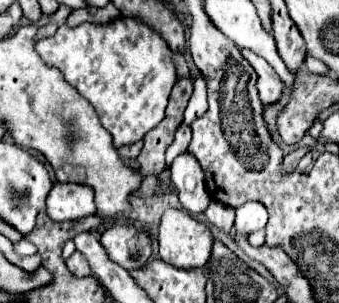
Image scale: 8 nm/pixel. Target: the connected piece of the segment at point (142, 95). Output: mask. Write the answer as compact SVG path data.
M118 17L98 25L60 25L56 35L36 43L36 51L48 65L58 67L64 79L94 105L102 125L114 139L114 147L142 139L164 119L168 95L176 81L176 67L170 59L168 43L146 23L134 17Z

